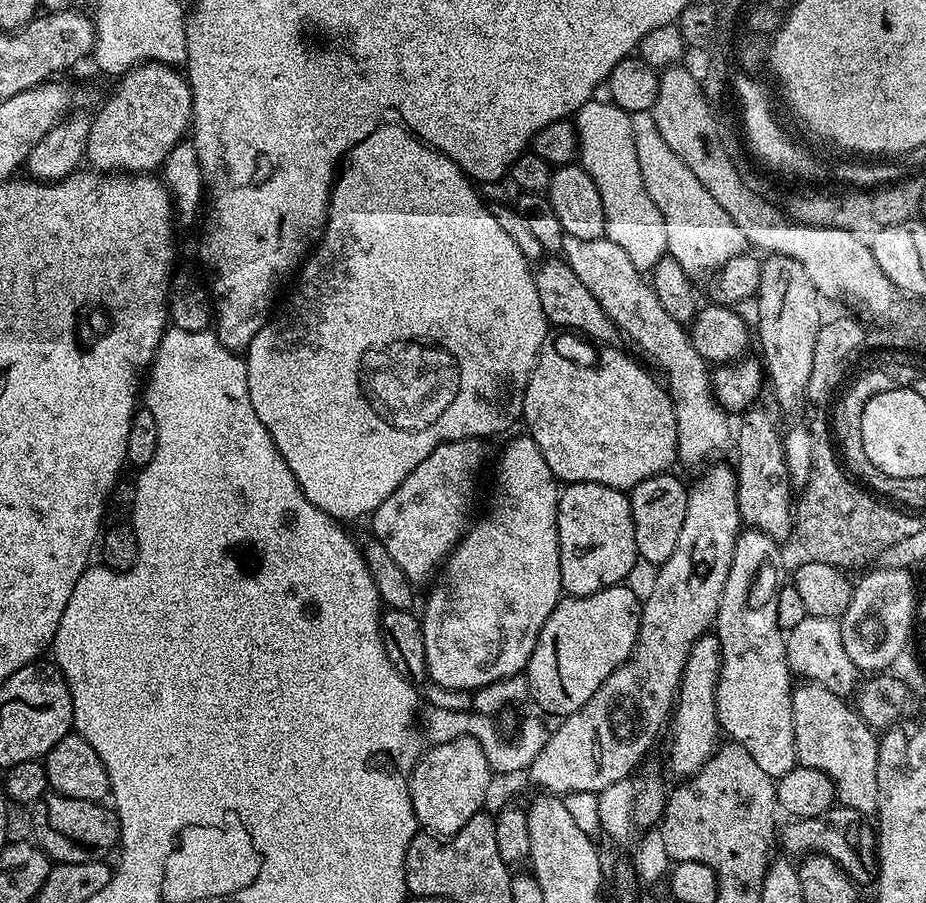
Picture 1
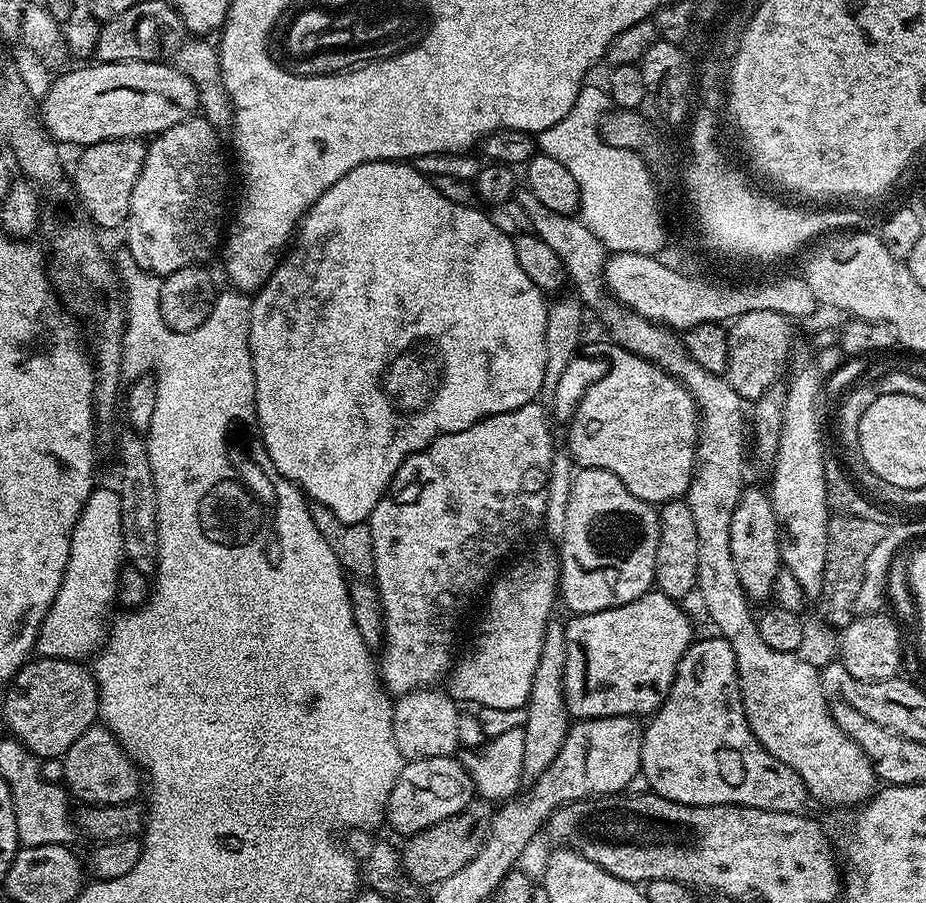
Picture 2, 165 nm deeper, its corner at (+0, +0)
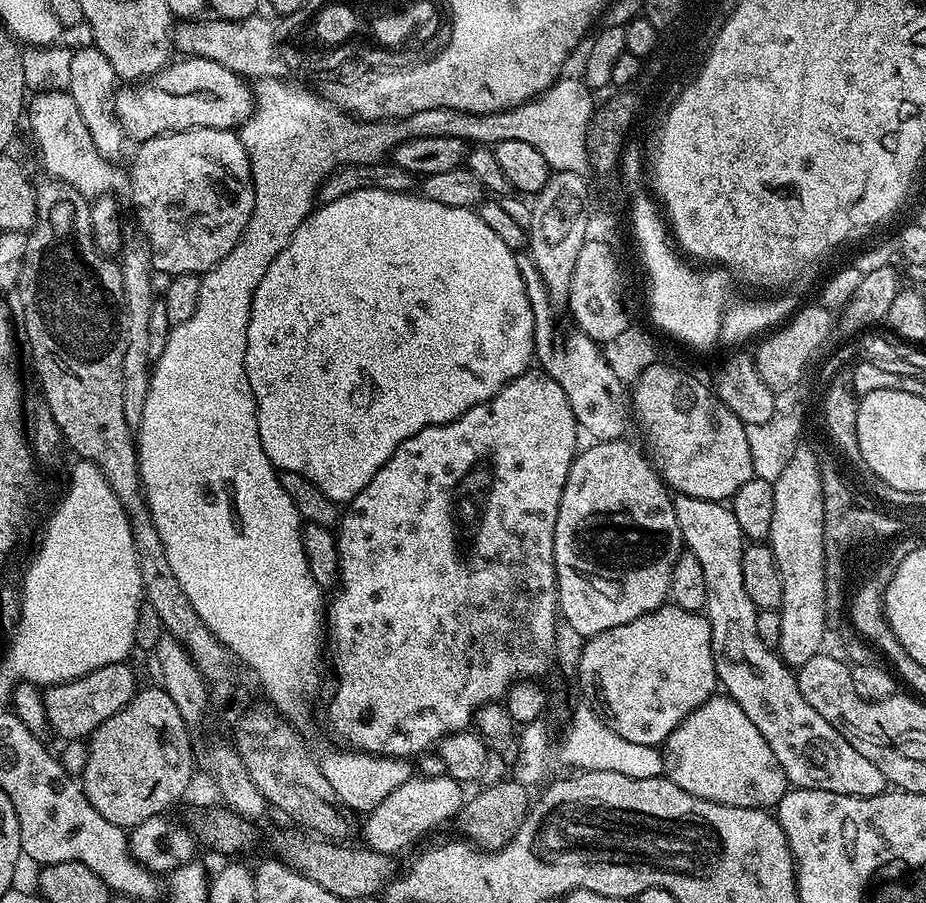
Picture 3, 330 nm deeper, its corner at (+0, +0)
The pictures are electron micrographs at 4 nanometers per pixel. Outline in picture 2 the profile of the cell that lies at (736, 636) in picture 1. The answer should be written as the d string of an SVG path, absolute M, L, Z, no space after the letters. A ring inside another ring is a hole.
M745 487L738 498L738 506L734 506L734 518L730 518L730 554L734 558L734 570L738 574L738 582L742 582L742 590L749 601L768 600L772 595L774 578L782 567L780 563L780 527L774 514L771 495L760 488Z

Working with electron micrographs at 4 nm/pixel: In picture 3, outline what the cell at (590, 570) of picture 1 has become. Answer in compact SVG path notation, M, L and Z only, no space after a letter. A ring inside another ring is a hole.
M617 438L615 440L601 440L599 442L589 443L589 448L579 453L576 459L573 460L570 466L570 474L566 478L566 486L562 490L562 502L560 503L560 509L558 510L558 522L556 523L556 529L554 530L554 566L556 567L556 603L558 605L559 615L562 617L563 623L569 624L578 630L580 635L585 638L589 636L597 636L602 634L606 630L614 630L614 626L622 626L626 622L634 622L634 618L642 618L642 614L650 614L654 610L665 607L666 601L669 599L668 591L670 590L670 574L674 570L674 562L678 562L680 553L685 551L684 540L680 537L680 531L678 530L678 518L676 517L676 505L673 497L670 495L669 489L665 486L661 480L659 473L655 467L650 463L649 457L644 456L635 448L632 444L627 444L627 439Z

